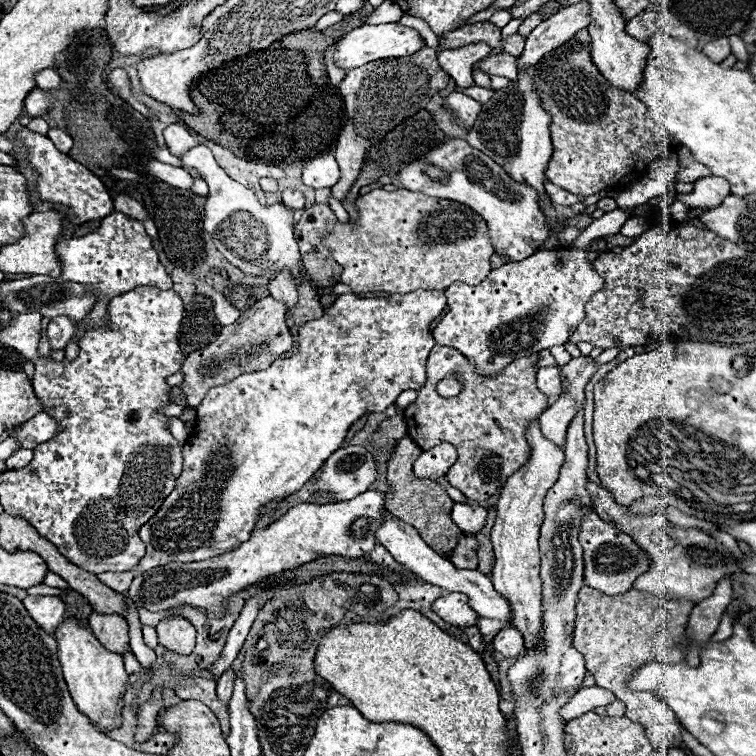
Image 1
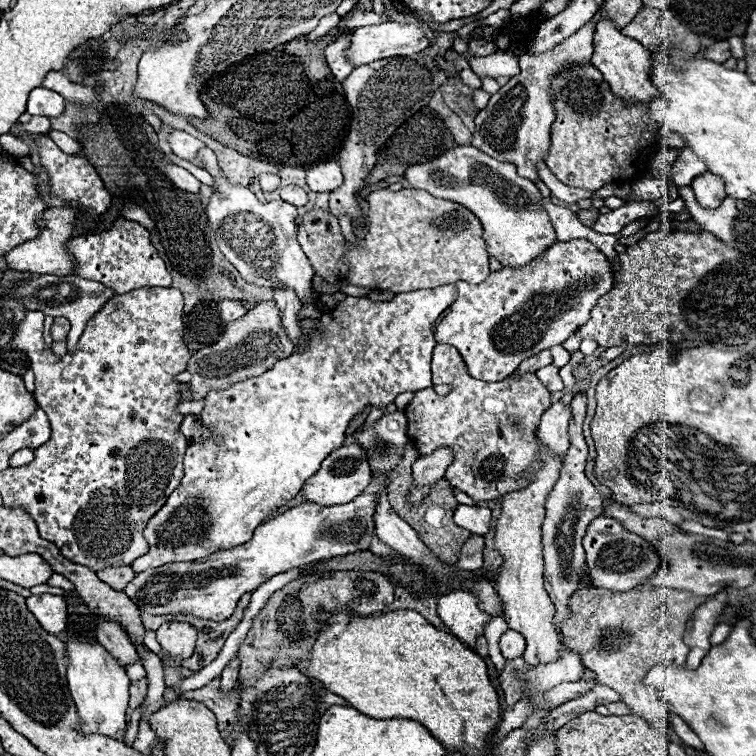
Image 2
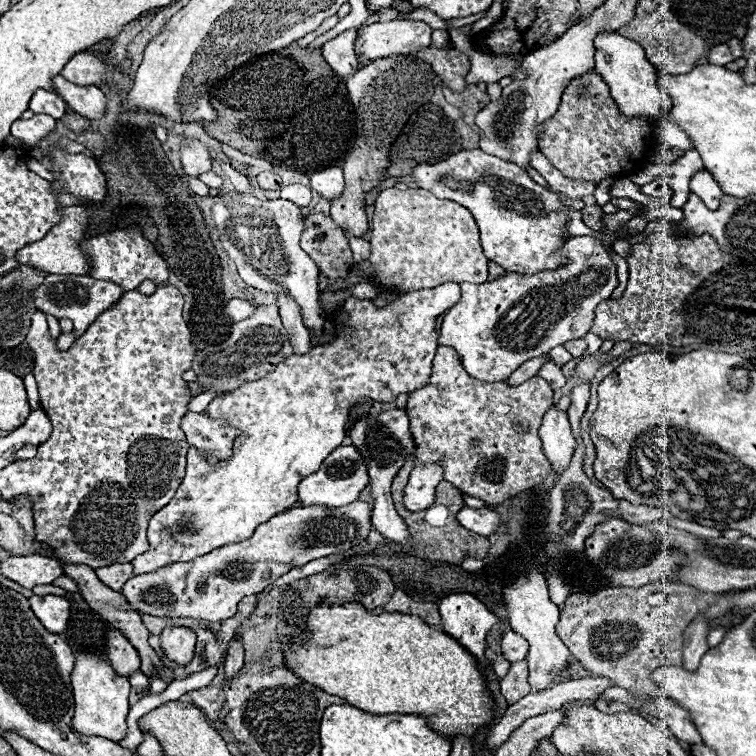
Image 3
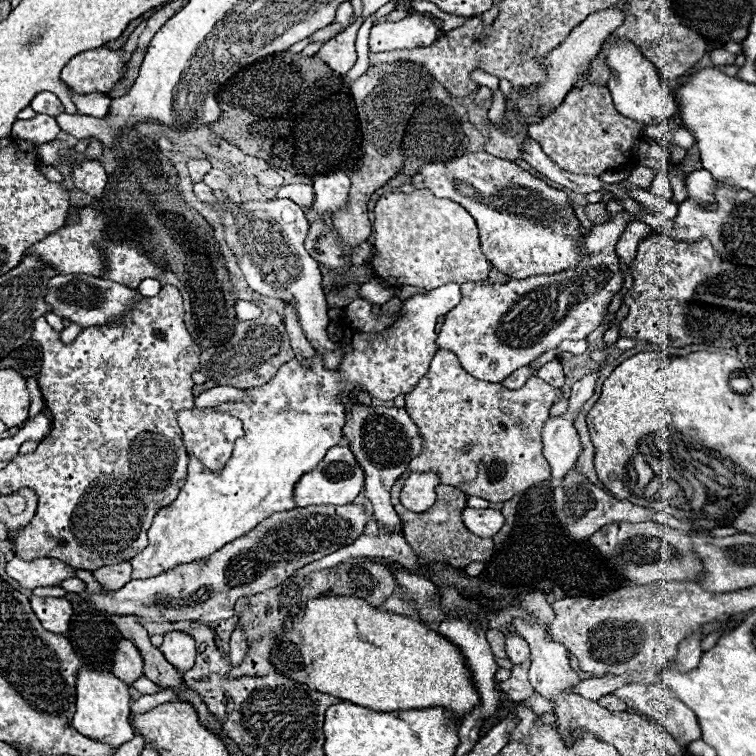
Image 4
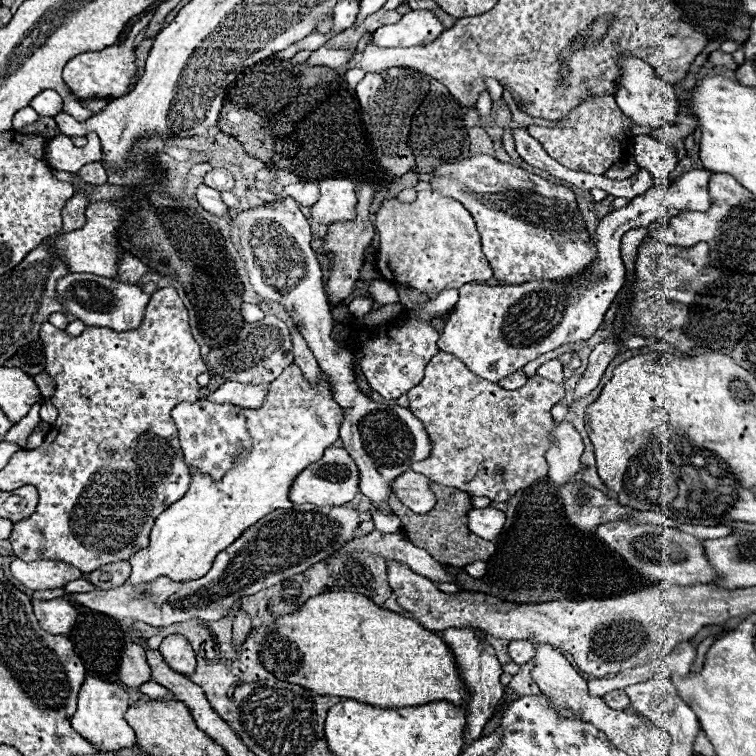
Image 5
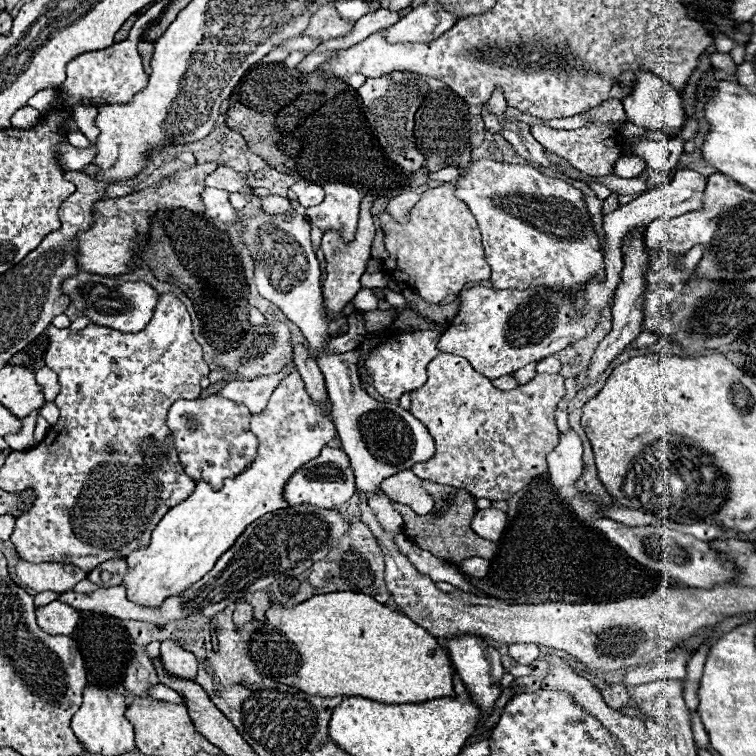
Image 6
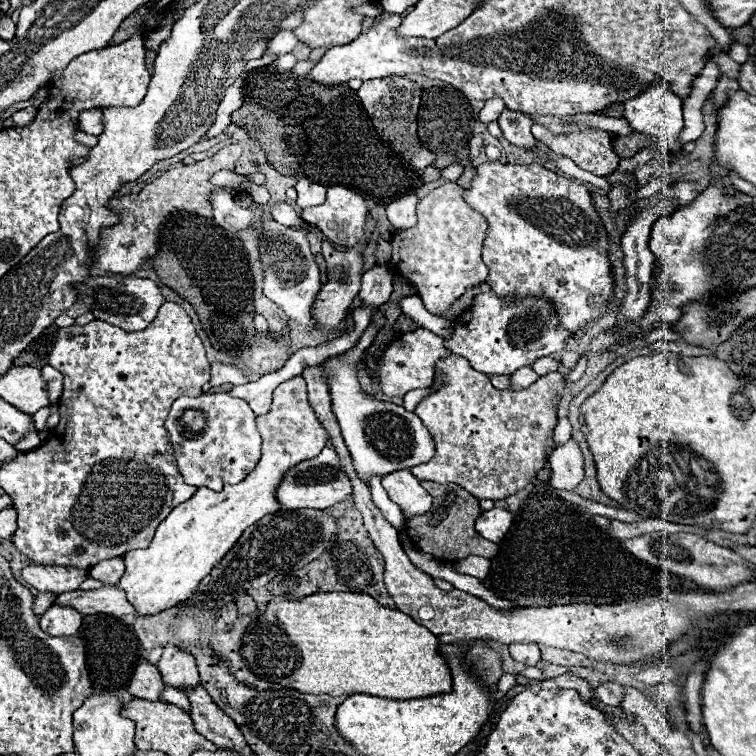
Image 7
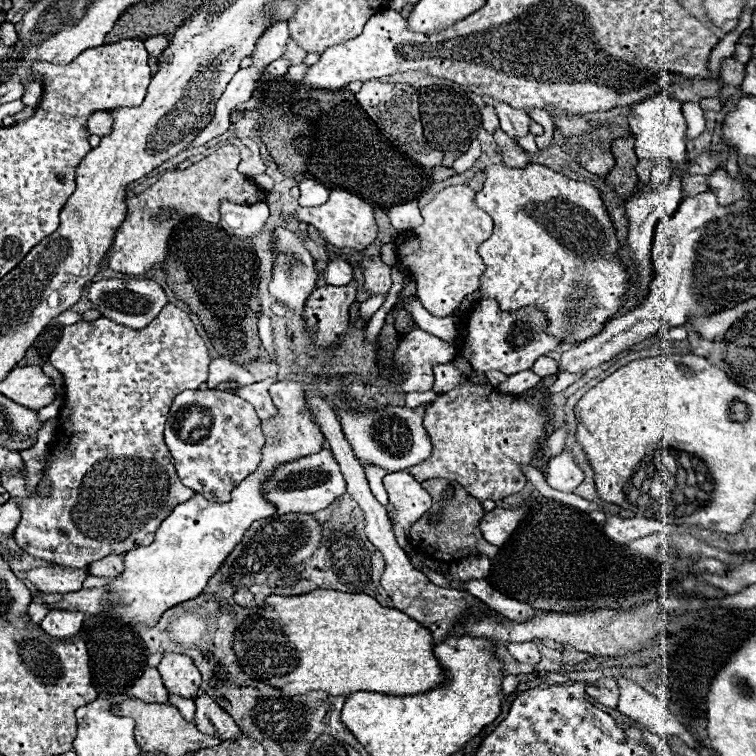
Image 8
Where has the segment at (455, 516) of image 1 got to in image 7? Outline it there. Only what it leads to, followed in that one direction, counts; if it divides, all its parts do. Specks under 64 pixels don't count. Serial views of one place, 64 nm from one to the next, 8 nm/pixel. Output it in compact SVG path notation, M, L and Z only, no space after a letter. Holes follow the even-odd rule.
M492 508L492 510L482 512L482 514L476 518L474 526L476 526L476 532L478 532L482 538L486 538L486 540L498 544L498 542L506 536L506 532L510 530L512 520L514 520L515 517L516 514L510 511L502 508Z

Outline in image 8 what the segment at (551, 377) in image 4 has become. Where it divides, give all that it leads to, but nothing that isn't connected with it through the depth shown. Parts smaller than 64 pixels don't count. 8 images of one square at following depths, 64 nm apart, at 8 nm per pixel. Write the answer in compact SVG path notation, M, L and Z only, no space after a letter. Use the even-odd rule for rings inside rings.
M540 356L540 358L534 362L532 372L536 372L536 374L542 376L542 378L544 378L544 376L552 376L552 374L558 372L558 362L552 360L552 358L548 358L548 356Z

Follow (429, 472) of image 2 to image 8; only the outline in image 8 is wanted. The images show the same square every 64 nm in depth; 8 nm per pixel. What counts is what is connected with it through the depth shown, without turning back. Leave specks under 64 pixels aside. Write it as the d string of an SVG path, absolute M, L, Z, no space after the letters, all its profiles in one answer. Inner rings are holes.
M392 472L392 474L386 474L384 476L384 488L388 490L388 500L390 504L394 506L396 510L396 518L392 520L392 526L394 526L394 532L396 532L396 540L402 548L408 546L408 530L412 526L412 522L416 522L432 504L432 498L430 494L420 486L418 480L414 480L408 472Z

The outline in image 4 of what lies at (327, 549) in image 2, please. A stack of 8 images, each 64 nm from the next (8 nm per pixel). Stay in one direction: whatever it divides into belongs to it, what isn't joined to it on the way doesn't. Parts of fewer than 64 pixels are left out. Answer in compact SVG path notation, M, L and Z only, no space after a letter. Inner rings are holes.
M346 504L340 508L306 506L276 512L260 522L248 536L228 542L224 548L216 550L204 560L178 564L176 568L158 576L130 580L116 592L92 594L84 596L84 600L88 600L92 608L108 614L134 614L154 622L226 620L234 616L236 600L274 588L292 576L298 568L352 544L358 536L364 534L366 522L366 510L360 504Z

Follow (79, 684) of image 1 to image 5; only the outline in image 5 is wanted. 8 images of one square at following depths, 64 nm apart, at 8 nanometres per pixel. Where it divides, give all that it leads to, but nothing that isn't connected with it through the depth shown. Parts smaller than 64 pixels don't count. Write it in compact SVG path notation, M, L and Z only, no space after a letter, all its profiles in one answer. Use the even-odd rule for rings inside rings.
M86 676L80 686L78 710L72 716L72 728L102 752L118 752L122 748L130 748L136 738L134 730L128 726L124 718L124 712L128 708L130 708L130 696L122 684L102 680L96 676Z

